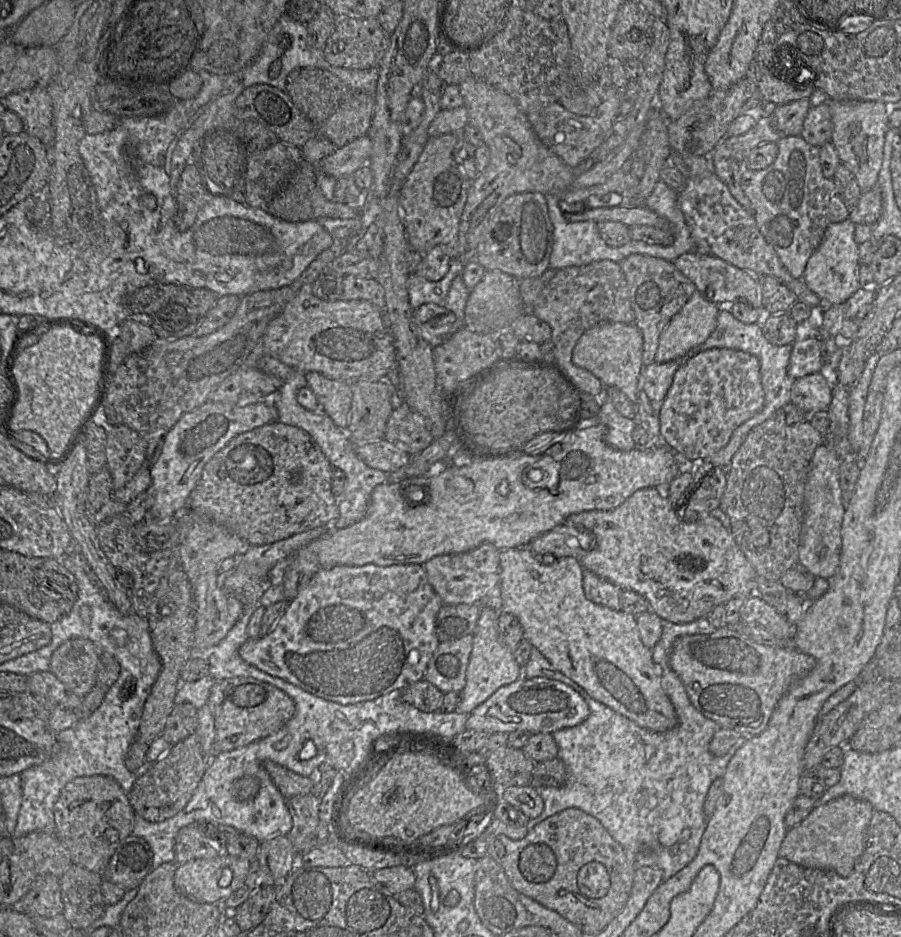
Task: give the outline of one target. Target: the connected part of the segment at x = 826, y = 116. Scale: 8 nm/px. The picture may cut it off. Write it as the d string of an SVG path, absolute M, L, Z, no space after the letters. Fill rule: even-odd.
M828 102L809 108L800 136L811 145L819 148L831 141L832 116Z

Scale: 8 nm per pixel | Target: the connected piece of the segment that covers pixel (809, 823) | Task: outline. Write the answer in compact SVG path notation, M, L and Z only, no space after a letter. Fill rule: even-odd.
M850 795L817 806L800 824L787 830L779 856L804 868L830 870L848 877L864 851L874 811L868 801Z

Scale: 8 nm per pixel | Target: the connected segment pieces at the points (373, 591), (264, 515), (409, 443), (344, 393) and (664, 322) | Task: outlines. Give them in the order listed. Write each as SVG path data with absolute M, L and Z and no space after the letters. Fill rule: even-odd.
M420 564L377 566L336 566L315 573L310 582L298 595L288 602L287 609L273 630L265 636L249 638L239 648L239 656L249 665L278 678L281 678L302 690L341 705L356 704L374 700L394 690L403 689L424 679L428 663L439 642L435 635L434 624L440 608L444 605L427 580L427 575Z
M276 420L231 439L206 463L187 506L172 518L160 521L145 519L135 524L134 541L146 553L172 549L179 543L179 522L187 510L204 514L251 546L278 542L318 527L330 527L339 516L338 499L332 493L333 471L334 468L308 433Z
M396 402L387 420L384 439L410 455L426 449L435 440L424 417L412 410L406 402Z
M316 371L306 372L305 378L321 411L338 427L346 429L352 402L351 383L328 378Z
M637 253L629 255L618 264L627 282L635 325L643 337L642 362L643 366L647 366L654 362L662 331L686 304L696 287L672 261Z

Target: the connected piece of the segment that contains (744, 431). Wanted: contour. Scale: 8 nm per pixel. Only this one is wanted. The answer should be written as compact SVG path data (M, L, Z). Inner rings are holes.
M725 306L725 308L721 309L718 313L717 325L714 331L705 342L694 347L689 352L688 357L701 351L713 348L729 348L740 350L757 357L760 363L761 384L764 391L764 405L762 409L735 429L726 446L706 459L699 461L708 461L710 464L717 467L728 466L729 470L732 457L744 442L750 430L769 419L780 407L791 403L791 388L795 379L788 375L787 368L793 346L791 344L775 345L770 343L764 337L760 323L743 323L737 320L731 314L731 312L728 310L728 306Z

